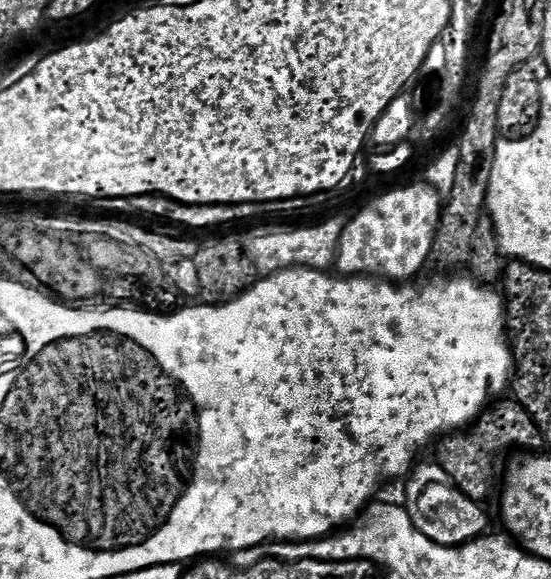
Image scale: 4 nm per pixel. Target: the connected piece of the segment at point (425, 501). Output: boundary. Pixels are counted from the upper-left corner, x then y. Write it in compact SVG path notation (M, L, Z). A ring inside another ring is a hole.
M437 463L416 464L406 478L407 501L405 508L413 519L417 531L438 545L467 545L488 532L484 506L469 499L455 486L453 479Z

